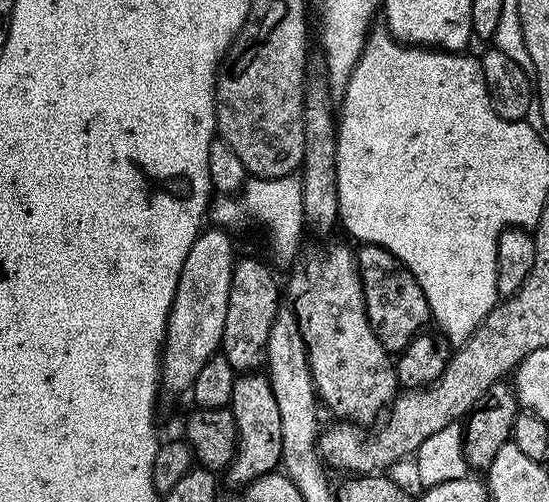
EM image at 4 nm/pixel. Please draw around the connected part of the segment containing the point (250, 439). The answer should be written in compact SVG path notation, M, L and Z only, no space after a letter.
M254 370L237 376L229 404L233 413L233 424L237 427L237 442L227 475L231 483L244 486L263 474L278 471L281 464L283 426L279 418L279 402L275 402L268 375Z

